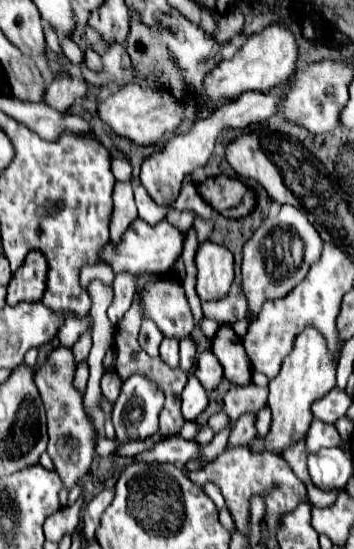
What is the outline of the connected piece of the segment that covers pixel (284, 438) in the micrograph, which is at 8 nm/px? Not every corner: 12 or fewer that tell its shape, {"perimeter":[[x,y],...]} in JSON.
{"perimeter":[[307,326],[269,382],[271,428],[249,448],[301,442],[335,388],[324,336]]}

